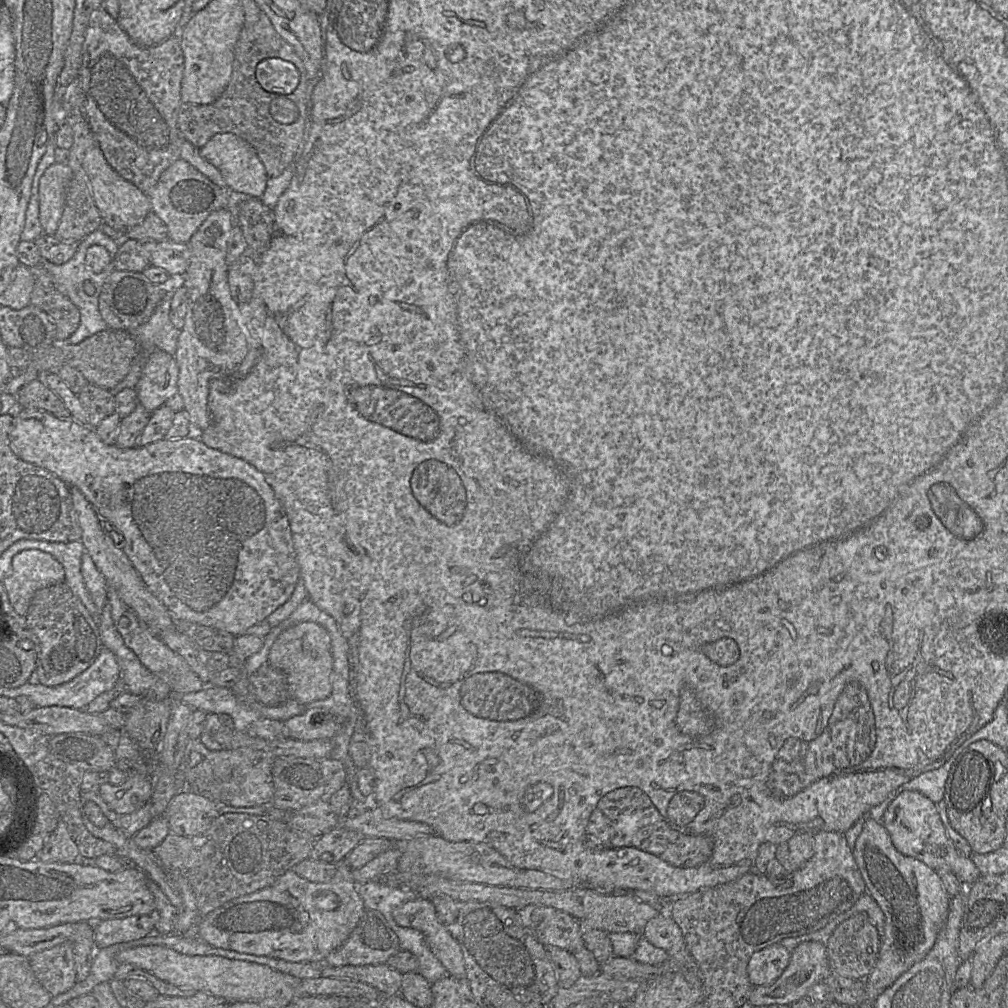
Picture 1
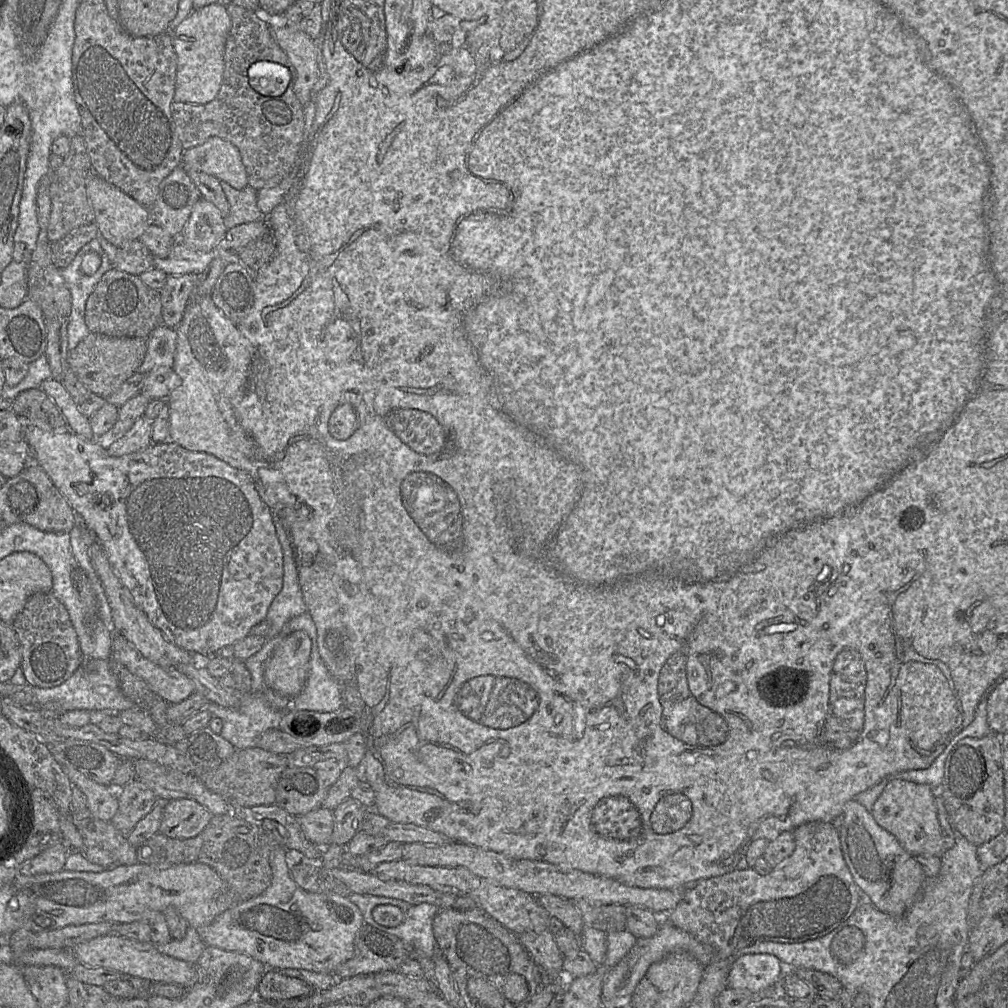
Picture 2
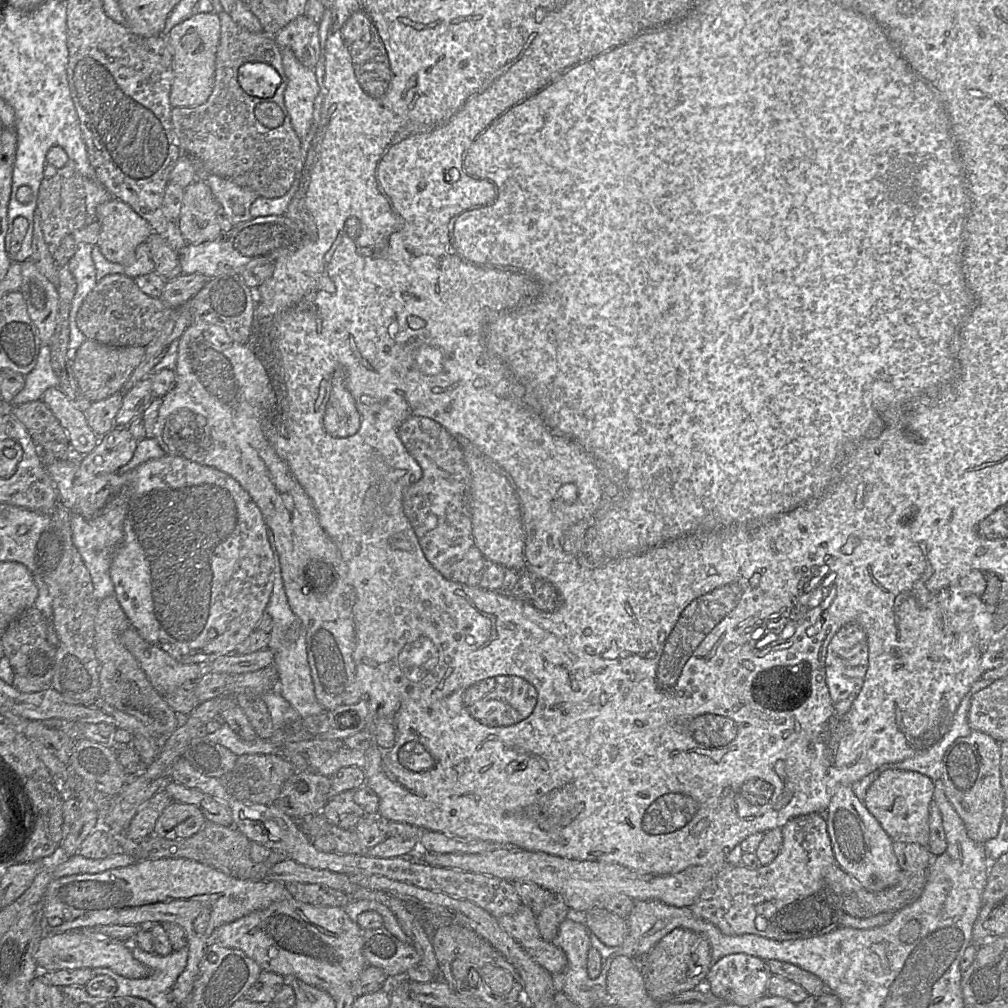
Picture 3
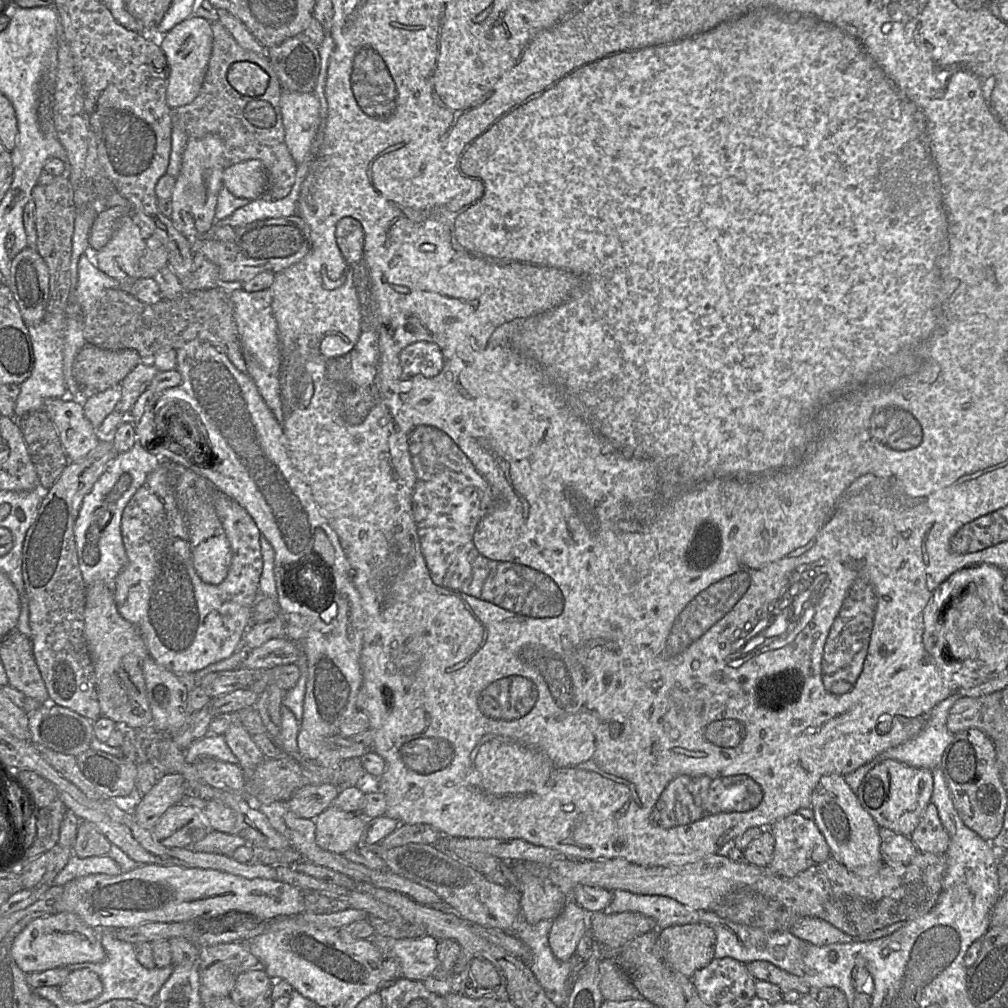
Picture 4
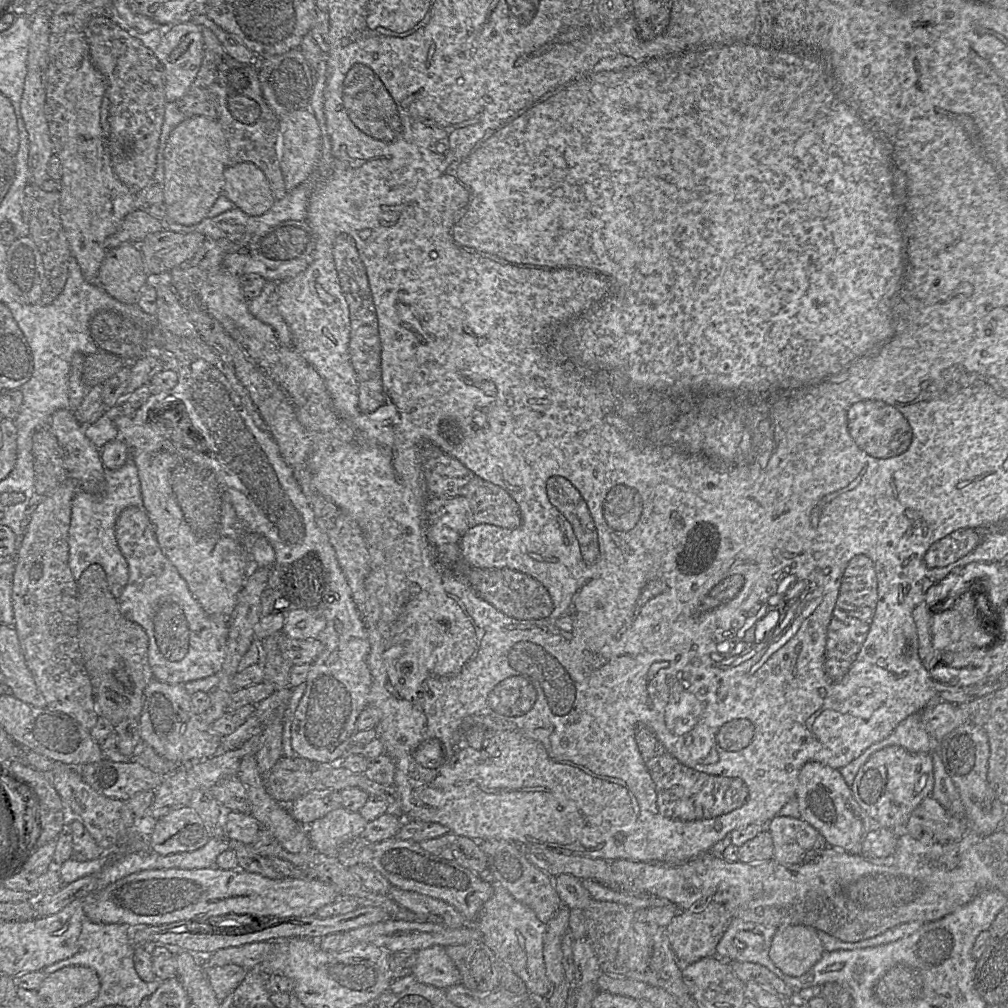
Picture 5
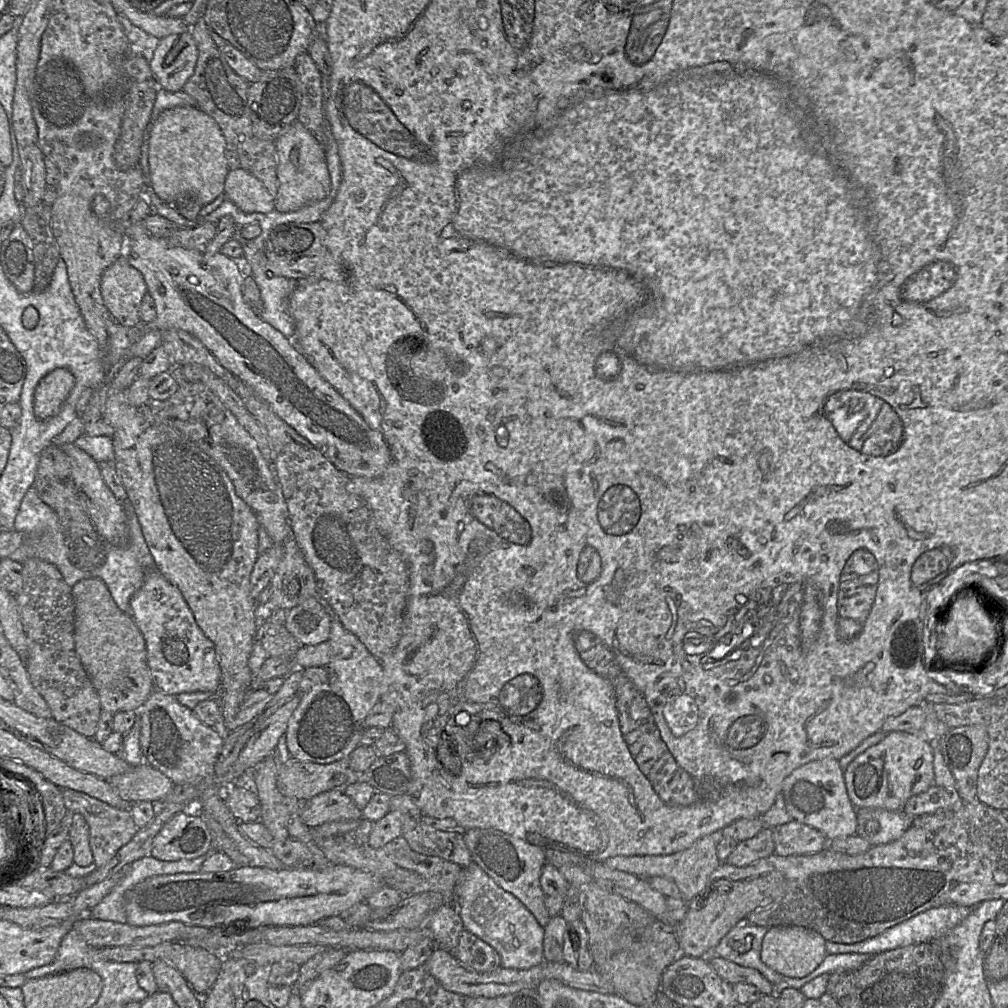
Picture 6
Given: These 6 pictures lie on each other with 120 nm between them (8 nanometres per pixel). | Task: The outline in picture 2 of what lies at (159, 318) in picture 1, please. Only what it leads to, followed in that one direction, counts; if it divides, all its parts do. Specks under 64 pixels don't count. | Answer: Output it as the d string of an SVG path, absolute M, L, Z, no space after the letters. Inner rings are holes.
M161 323L146 338L146 341L146 355L137 372L147 374L159 366L173 368L177 341L176 328Z

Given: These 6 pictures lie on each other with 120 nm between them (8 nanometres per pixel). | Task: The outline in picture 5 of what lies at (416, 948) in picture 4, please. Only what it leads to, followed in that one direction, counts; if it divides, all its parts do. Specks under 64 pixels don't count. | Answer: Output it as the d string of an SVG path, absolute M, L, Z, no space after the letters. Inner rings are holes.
M435 945L423 950L419 950L416 953L416 964L411 974L416 978L416 980L443 990L450 986L461 983L461 975L453 961L447 955L443 946Z

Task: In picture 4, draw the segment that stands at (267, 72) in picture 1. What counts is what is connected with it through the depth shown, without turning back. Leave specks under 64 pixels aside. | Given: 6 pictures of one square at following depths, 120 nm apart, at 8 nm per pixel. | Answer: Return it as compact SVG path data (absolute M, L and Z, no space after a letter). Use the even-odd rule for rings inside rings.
M251 62L232 64L227 72L227 81L238 93L258 97L262 95L269 84L269 75L258 65Z

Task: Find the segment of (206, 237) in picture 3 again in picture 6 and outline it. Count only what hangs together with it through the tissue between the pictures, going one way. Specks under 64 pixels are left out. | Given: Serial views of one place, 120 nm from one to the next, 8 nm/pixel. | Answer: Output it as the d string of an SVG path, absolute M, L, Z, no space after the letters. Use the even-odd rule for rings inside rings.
M198 107L166 109L157 118L149 138L150 187L167 204L195 201L205 206L224 193L229 171L224 151L225 139L219 126Z

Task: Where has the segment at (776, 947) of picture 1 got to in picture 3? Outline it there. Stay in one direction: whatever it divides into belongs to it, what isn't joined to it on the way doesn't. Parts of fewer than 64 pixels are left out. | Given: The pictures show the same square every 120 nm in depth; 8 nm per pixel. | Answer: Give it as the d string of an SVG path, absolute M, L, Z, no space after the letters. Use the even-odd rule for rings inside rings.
M731 954L723 957L711 968L705 979L705 986L713 995L724 1003L741 1007L750 1007L767 994L768 983L772 974L767 962L747 954Z

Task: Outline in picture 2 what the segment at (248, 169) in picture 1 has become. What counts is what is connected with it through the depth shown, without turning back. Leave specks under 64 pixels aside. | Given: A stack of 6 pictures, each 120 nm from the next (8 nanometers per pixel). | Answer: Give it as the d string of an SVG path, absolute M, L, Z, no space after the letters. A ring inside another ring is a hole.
M216 136L186 149L182 155L182 166L186 171L190 168L213 175L235 189L248 186L246 168L239 150L229 141Z

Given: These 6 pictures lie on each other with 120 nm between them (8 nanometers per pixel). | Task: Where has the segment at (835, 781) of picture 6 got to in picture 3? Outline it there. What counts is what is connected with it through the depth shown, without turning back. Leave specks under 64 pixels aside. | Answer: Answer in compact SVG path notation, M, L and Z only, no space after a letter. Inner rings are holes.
M851 786L838 787L824 816L838 866L862 887L871 891L882 891L898 883L903 870L894 854L893 840L864 803L856 797Z

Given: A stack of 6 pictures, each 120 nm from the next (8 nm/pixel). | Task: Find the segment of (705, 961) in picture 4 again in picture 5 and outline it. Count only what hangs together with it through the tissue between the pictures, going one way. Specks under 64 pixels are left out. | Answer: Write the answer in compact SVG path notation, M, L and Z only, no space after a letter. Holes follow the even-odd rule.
M710 901L701 912L679 912L666 927L670 946L681 965L689 965L703 958L715 957L716 948L728 928L732 916L724 904Z

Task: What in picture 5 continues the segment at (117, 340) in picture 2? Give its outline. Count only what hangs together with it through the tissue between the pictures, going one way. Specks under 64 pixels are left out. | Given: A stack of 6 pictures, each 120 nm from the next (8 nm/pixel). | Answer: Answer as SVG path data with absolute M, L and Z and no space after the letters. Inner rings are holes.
M106 351L86 355L83 363L84 384L88 388L102 385L125 365L124 359Z

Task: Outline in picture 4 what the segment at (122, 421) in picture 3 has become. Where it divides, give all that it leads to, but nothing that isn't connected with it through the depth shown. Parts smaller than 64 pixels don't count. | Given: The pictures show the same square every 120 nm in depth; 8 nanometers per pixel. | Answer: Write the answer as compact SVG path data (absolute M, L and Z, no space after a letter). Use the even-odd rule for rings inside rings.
M151 361L140 362L122 381L122 397L114 411L129 415L139 396L149 387L158 372Z

